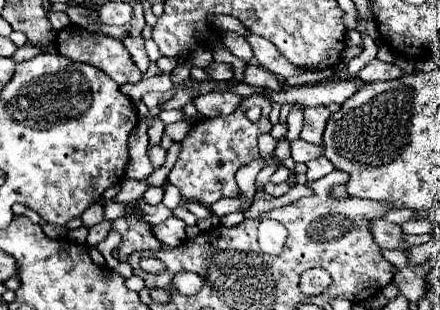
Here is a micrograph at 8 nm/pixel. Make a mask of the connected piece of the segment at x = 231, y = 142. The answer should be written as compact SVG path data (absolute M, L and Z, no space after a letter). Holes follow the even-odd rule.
M253 95L249 99L243 99L237 113L227 117L207 119L195 125L193 131L181 141L181 153L175 167L169 173L169 183L173 183L181 191L183 199L199 201L207 207L211 207L221 197L237 197L239 187L235 183L235 171L259 157L257 135L271 131L269 113L271 113L271 105L263 97ZM255 105L261 107L261 119L257 123L251 123L245 117L245 111Z

